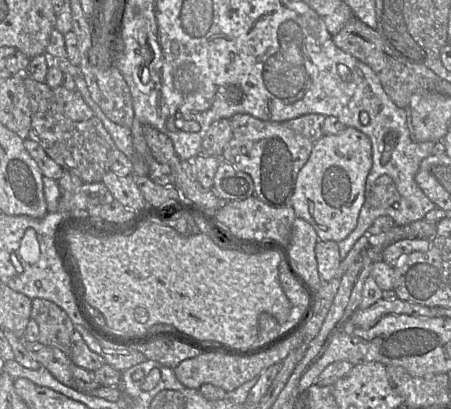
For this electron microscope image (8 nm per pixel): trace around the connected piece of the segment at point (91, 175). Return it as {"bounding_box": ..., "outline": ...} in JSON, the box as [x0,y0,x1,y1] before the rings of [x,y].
{"bounding_box":[23,77,116,183],"outline":[[[23,77],[31,109],[31,128],[28,138],[37,142],[63,170],[76,174],[84,183],[101,182],[109,171],[109,153],[116,148],[102,122],[96,116],[80,122],[69,119],[58,106],[53,89],[46,82]]]}

